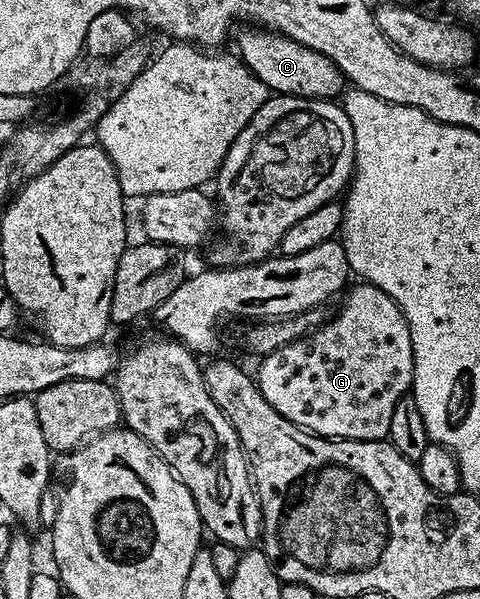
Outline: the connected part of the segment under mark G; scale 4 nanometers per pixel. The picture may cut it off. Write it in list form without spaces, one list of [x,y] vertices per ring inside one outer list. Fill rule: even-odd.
[[[371,284],[356,285],[360,286],[354,287],[355,285],[353,285],[351,289],[343,295],[343,298],[345,298],[344,303],[340,306],[340,310],[338,306],[338,309],[324,325],[312,331],[312,333],[308,334],[305,338],[294,340],[274,352],[263,355],[263,357],[259,359],[260,367],[254,370],[254,377],[258,388],[262,392],[262,396],[266,396],[266,401],[270,403],[270,408],[274,408],[274,412],[286,416],[286,420],[290,420],[296,426],[301,426],[303,430],[308,430],[312,434],[317,434],[323,438],[349,438],[355,442],[379,442],[388,437],[388,433],[390,432],[390,420],[393,419],[394,408],[396,408],[398,402],[411,391],[412,373],[414,372],[414,352],[412,351],[412,341],[410,340],[410,328],[406,324],[404,314],[398,308],[396,301],[386,292],[382,292],[382,288]]]

